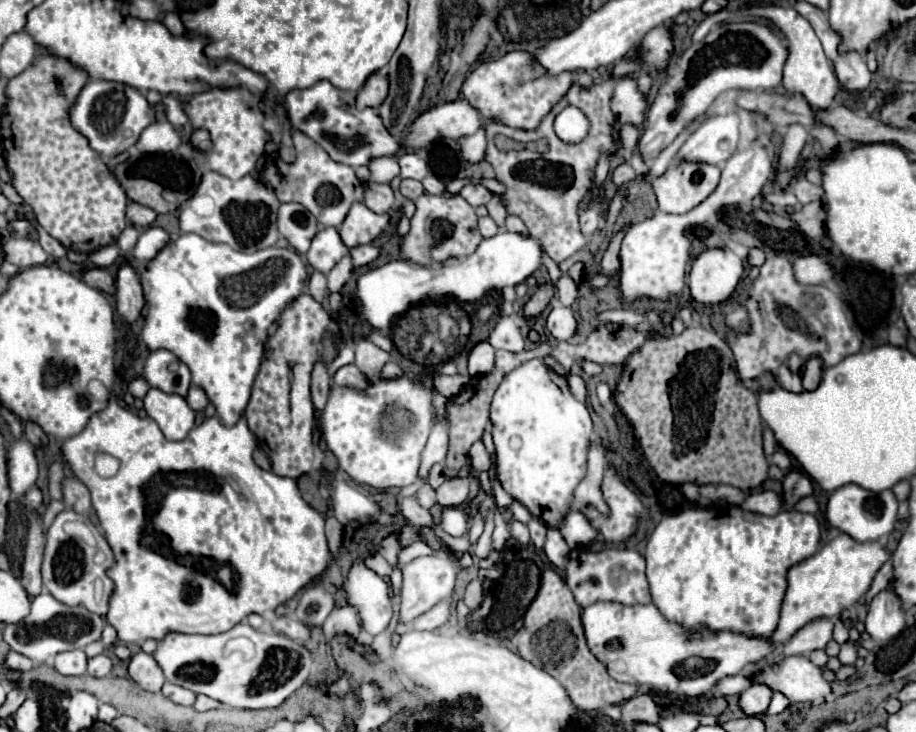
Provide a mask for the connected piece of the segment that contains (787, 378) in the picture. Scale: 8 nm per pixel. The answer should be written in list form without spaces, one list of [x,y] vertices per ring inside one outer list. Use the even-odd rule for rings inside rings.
[[[782,365],[776,373],[778,373],[778,383],[782,385],[782,389],[792,391],[792,393],[802,393],[802,379],[800,379],[800,375],[790,373],[786,365]]]

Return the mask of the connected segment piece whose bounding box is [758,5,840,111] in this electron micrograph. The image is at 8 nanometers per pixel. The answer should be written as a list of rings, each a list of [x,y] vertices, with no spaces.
[[[770,5],[768,9],[758,9],[758,15],[772,21],[786,37],[788,59],[784,63],[784,87],[788,93],[800,93],[814,111],[826,111],[834,105],[834,97],[840,91],[840,83],[834,77],[834,67],[830,65],[828,57],[822,51],[822,45],[810,27],[810,23],[798,15],[792,7]]]

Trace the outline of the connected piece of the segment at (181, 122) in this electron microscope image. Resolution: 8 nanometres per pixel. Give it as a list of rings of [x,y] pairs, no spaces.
[[[172,95],[164,97],[162,101],[164,101],[164,105],[166,105],[166,119],[168,119],[176,129],[186,127],[188,117],[186,117],[186,113],[184,113],[184,109],[182,109],[180,101],[178,101],[176,97],[172,97]]]

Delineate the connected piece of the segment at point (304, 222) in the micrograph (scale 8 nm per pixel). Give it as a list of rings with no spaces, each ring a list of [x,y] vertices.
[[[280,203],[278,231],[298,253],[306,253],[310,241],[318,233],[316,217],[304,205]]]

